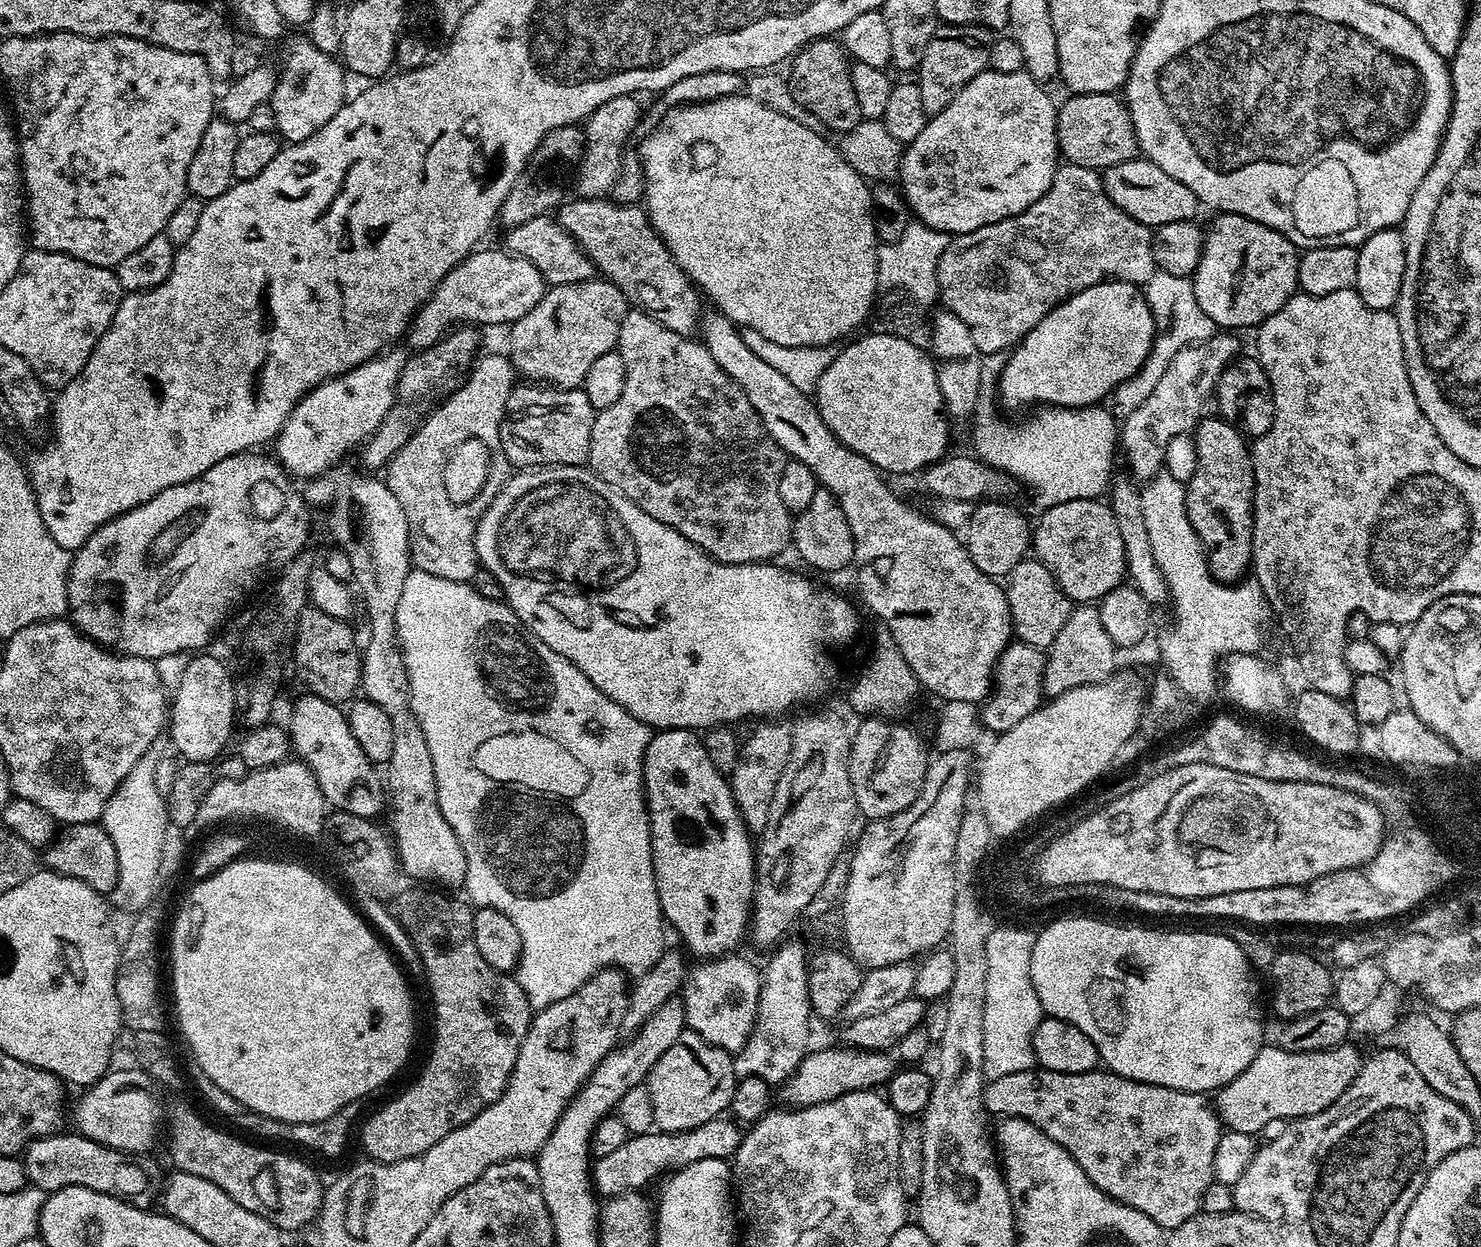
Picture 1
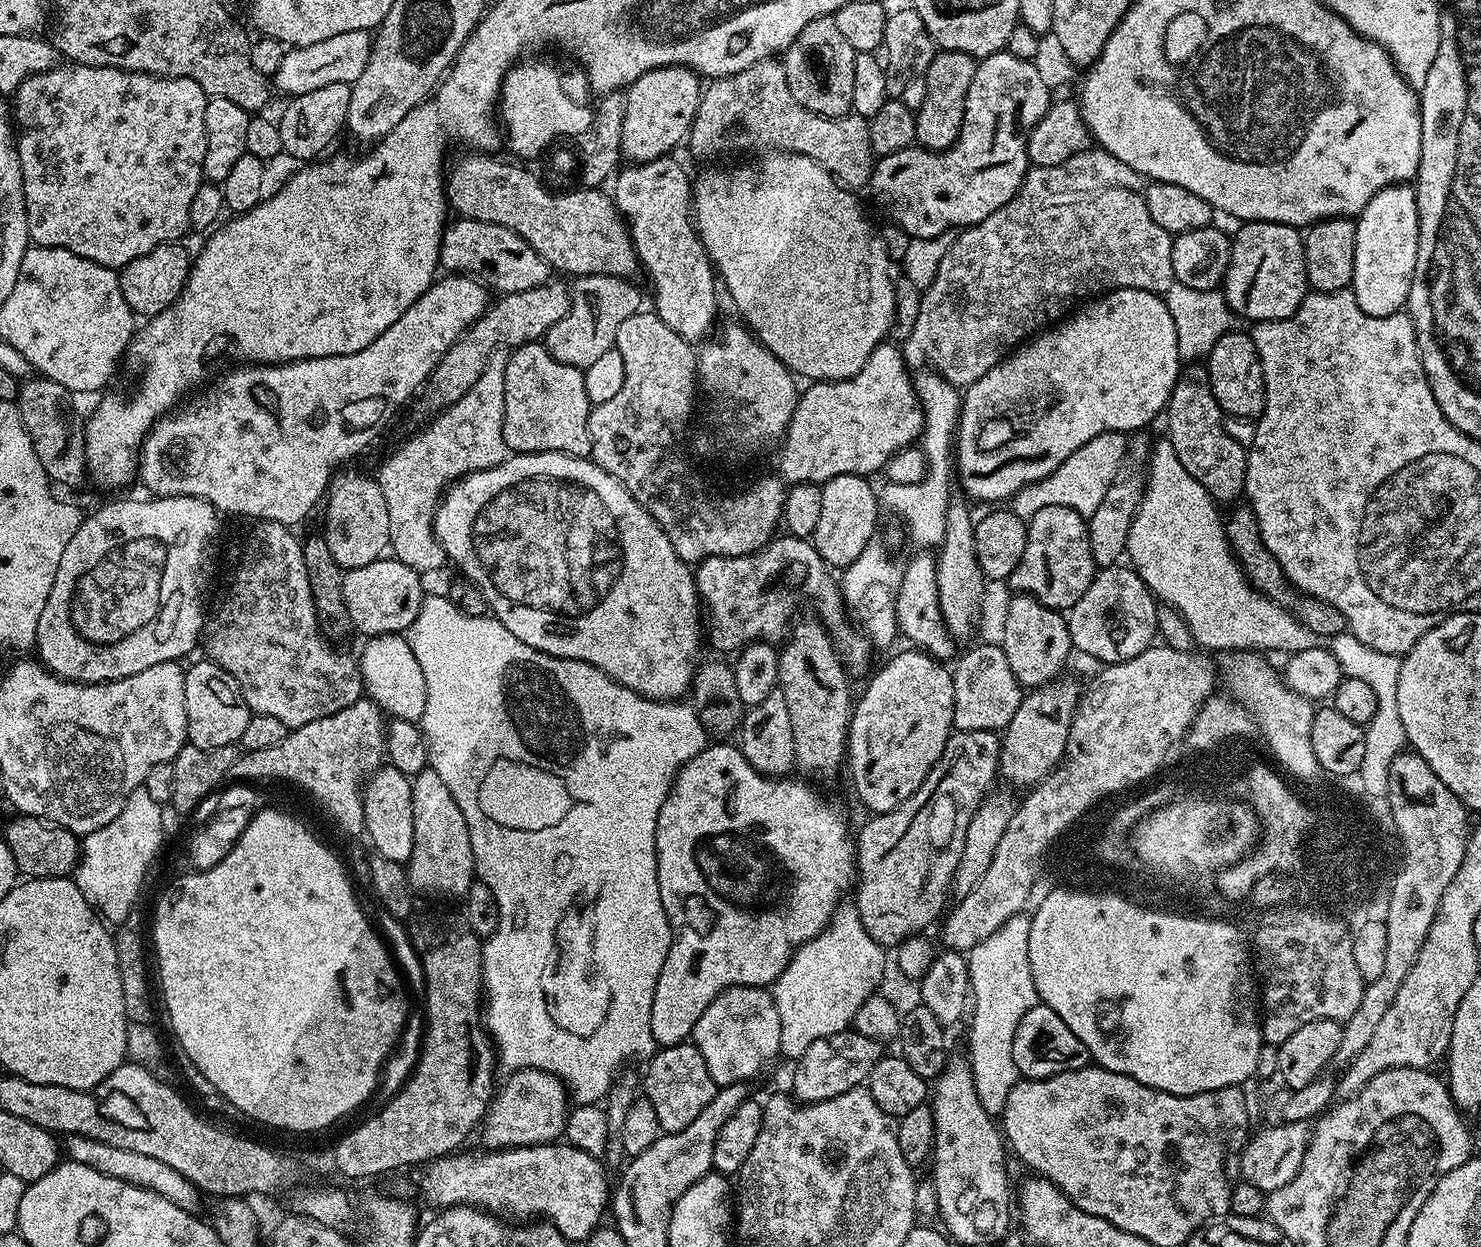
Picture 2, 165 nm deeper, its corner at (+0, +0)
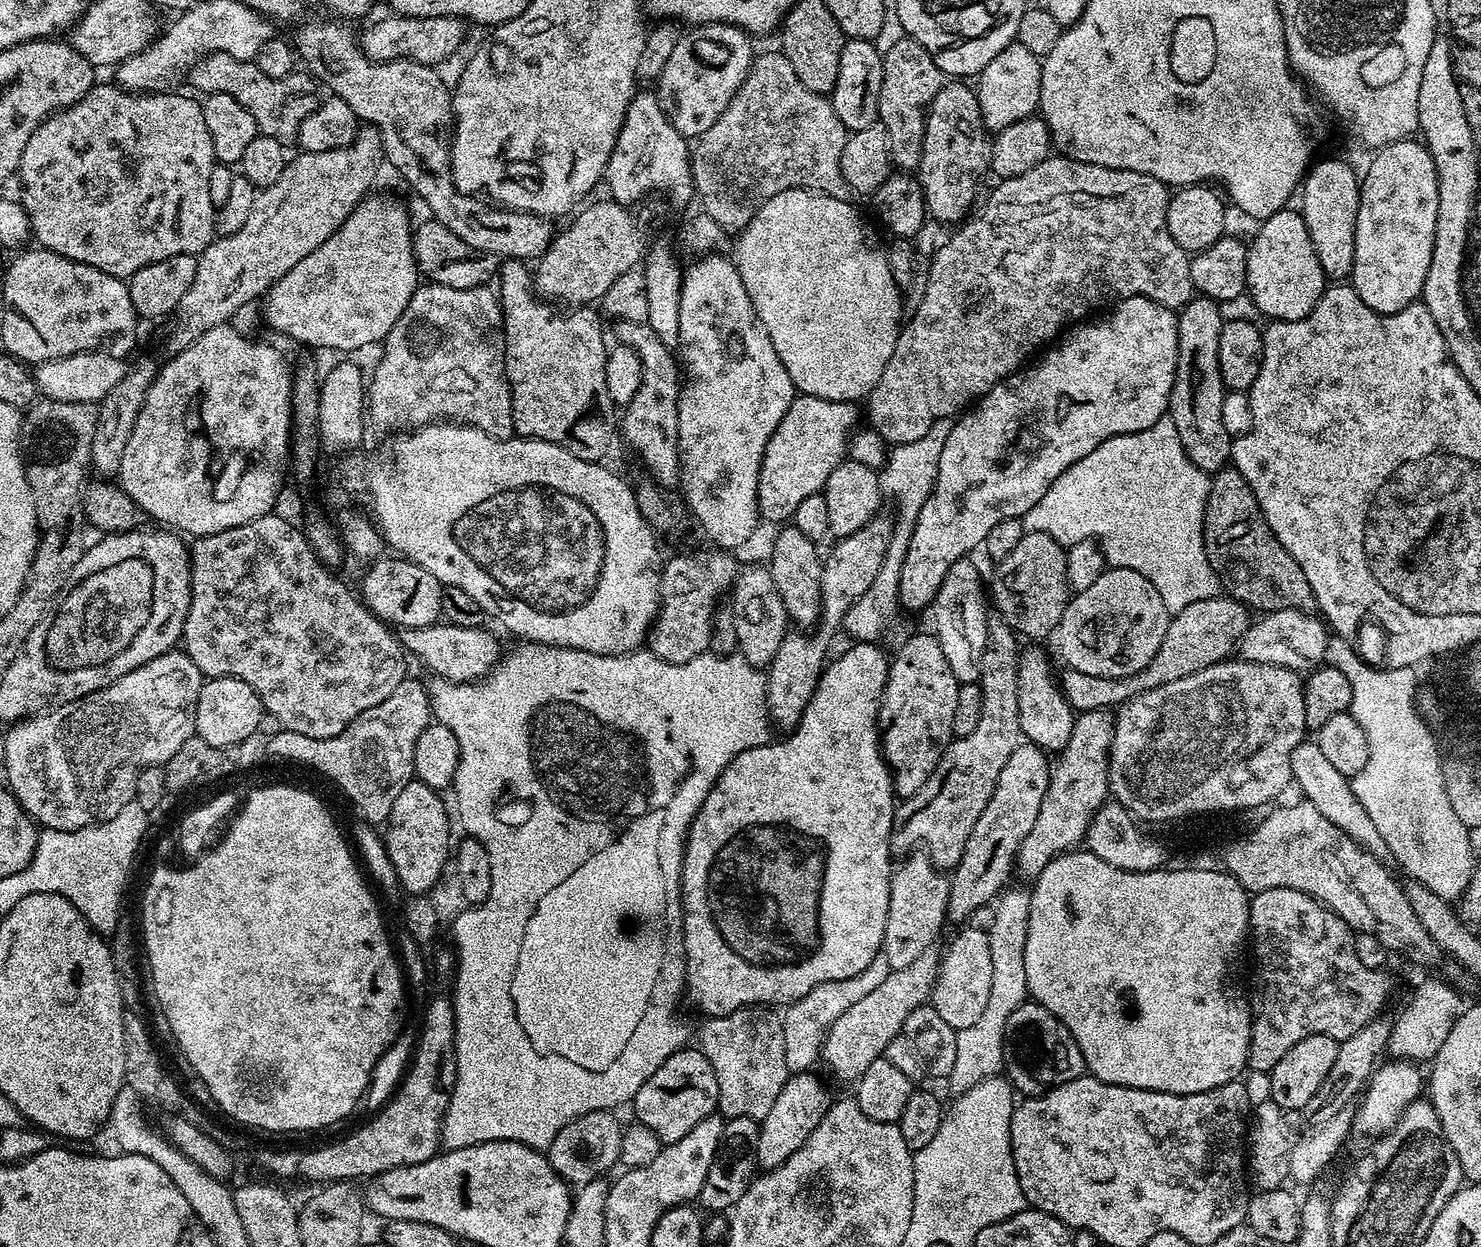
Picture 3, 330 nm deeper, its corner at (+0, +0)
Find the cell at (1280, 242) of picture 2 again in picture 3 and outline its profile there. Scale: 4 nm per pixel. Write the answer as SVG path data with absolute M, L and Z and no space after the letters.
M1285 206L1257 228L1256 237L1248 244L1246 292L1257 303L1261 317L1269 321L1306 318L1322 298L1326 277L1318 254L1314 254L1314 242L1310 242L1303 215Z

